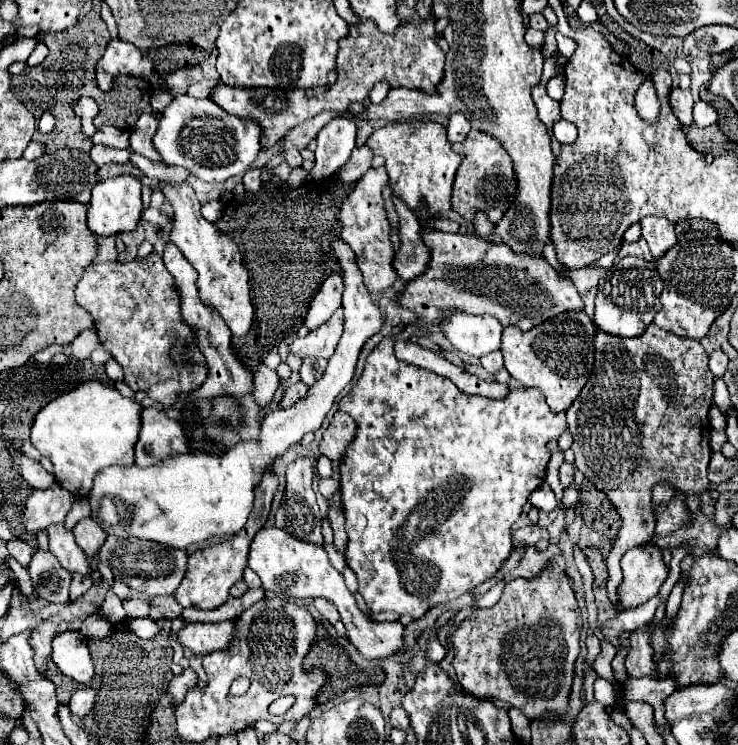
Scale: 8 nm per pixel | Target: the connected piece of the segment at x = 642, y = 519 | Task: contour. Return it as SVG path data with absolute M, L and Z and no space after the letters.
M654 322L646 328L642 336L632 340L620 340L620 336L606 336L606 332L596 332L594 336L596 360L588 384L582 388L578 400L566 410L568 430L574 436L572 450L576 454L578 470L602 490L622 516L622 528L614 550L610 552L608 566L608 596L614 604L616 588L622 582L620 558L626 550L636 544L644 544L654 536L654 516L650 490L660 480L670 480L674 488L690 494L704 492L710 484L708 462L710 462L710 422L708 410L712 406L714 376L708 370L708 354L700 342L692 338L680 338L672 332L658 328Z

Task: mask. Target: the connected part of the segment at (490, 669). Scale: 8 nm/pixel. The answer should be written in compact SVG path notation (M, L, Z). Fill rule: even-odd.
M548 564L536 578L516 578L504 586L502 598L492 608L474 610L458 630L452 632L454 670L464 692L478 700L506 702L518 708L530 720L554 722L562 720L570 710L570 690L574 680L574 664L580 654L582 616L566 572L558 564Z

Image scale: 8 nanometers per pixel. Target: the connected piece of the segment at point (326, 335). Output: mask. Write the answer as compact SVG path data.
M338 308L332 314L332 320L326 322L324 326L312 330L308 336L298 338L290 344L290 352L294 356L306 358L306 356L316 356L316 358L330 358L336 350L336 344L340 340L340 332L344 332L344 312Z

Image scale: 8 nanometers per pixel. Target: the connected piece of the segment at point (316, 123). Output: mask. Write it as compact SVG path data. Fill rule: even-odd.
M322 112L316 118L310 118L306 122L302 122L300 126L292 128L292 132L288 132L288 136L284 136L284 140L278 142L288 166L292 166L292 168L294 166L302 166L300 150L306 148L316 138L320 128L324 124L328 124L328 120L332 120L334 116L340 116L340 114L338 112Z

